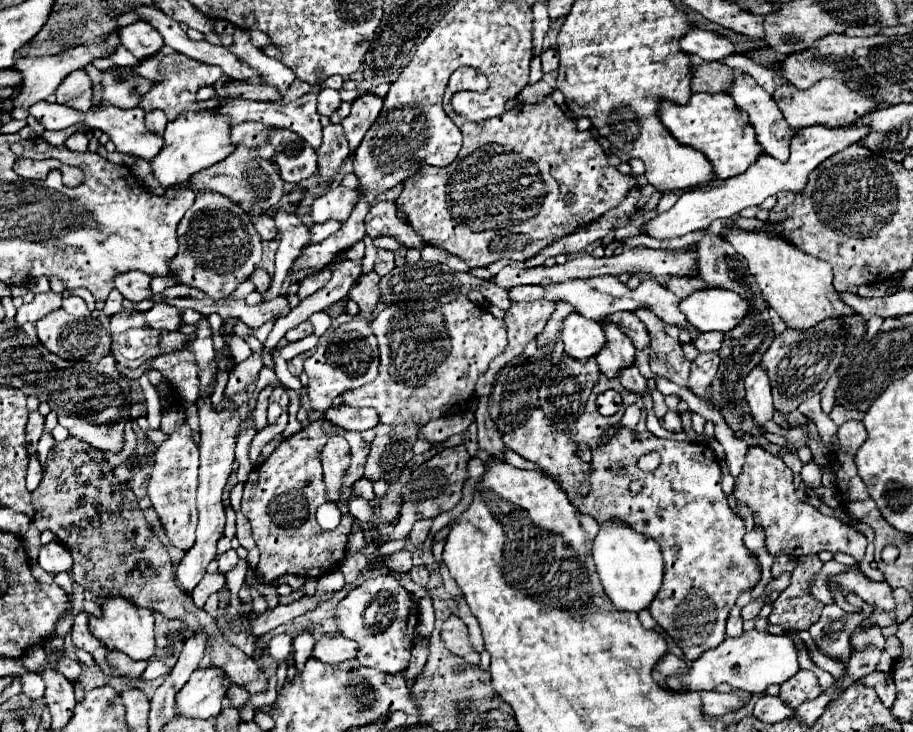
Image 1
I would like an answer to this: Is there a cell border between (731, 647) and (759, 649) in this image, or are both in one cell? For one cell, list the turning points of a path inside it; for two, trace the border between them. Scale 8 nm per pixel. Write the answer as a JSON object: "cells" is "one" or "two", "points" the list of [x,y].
{"cells":"one","points":[[745,653]]}

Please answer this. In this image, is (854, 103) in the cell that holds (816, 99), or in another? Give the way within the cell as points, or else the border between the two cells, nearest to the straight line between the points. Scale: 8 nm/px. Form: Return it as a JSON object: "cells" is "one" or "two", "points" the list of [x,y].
{"cells":"one","points":[[835,98]]}

